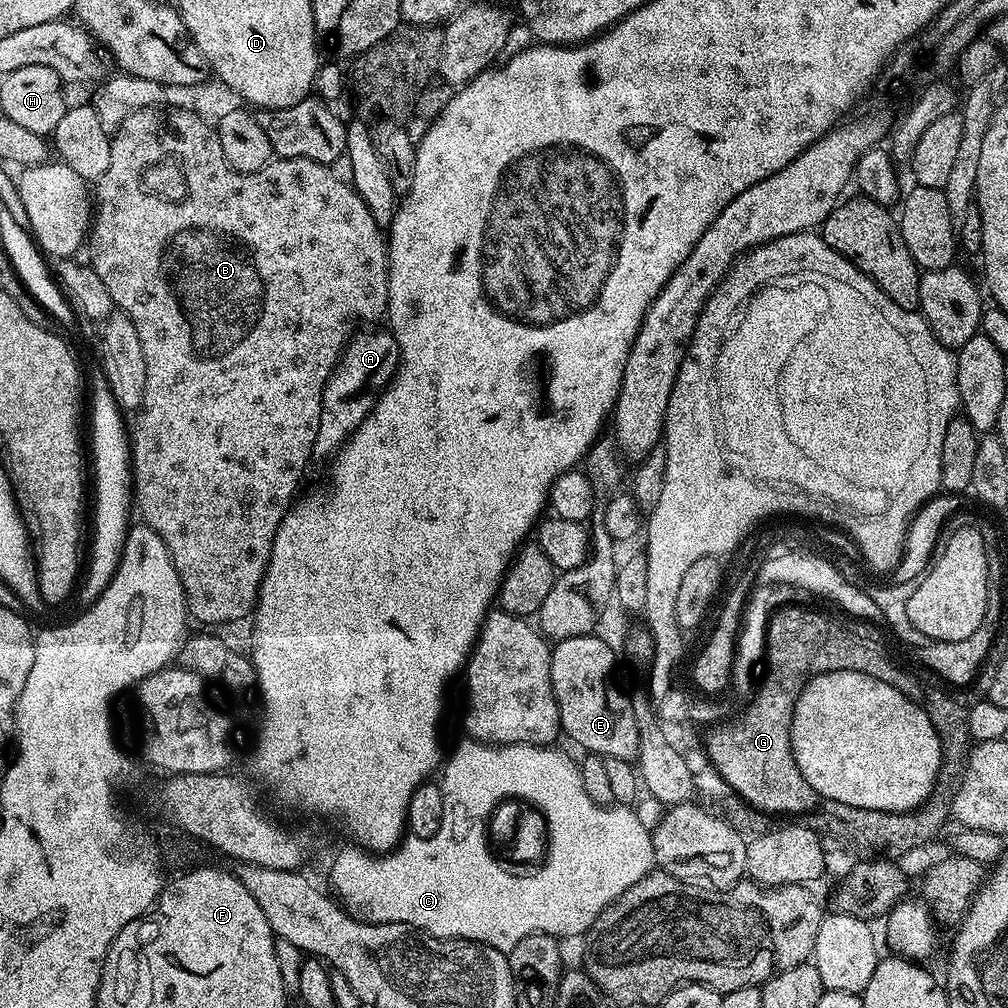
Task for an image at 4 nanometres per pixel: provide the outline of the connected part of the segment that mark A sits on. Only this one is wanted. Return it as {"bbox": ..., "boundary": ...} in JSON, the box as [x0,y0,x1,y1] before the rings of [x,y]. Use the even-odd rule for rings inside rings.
{"bbox":[312,331,400,461],"boundary":[[[357,331],[340,353],[340,363],[336,365],[322,390],[322,414],[318,414],[318,434],[312,447],[313,457],[317,461],[319,459],[327,461],[339,452],[340,447],[354,434],[354,430],[358,430],[360,423],[372,413],[372,405],[375,404],[377,395],[388,387],[392,377],[396,375],[396,370],[400,366],[398,342],[392,338],[391,331],[383,331]]]}

